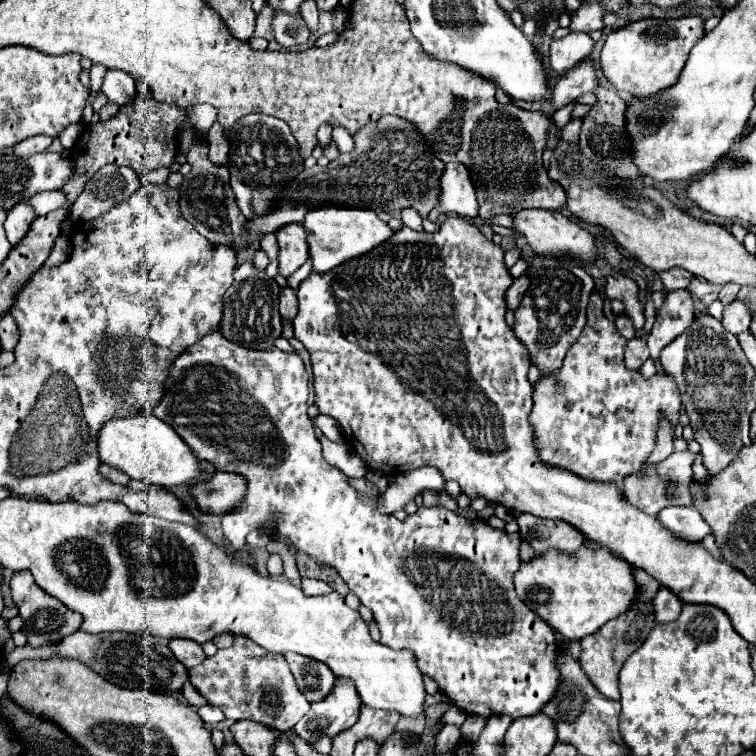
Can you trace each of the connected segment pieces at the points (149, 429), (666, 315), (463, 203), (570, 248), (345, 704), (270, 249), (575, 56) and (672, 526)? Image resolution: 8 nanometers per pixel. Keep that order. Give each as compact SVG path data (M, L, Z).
M139 412L125 418L109 420L101 426L97 434L97 454L103 464L109 464L129 478L143 480L155 486L179 486L179 484L193 484L195 480L203 478L199 470L199 462L187 448L187 444L175 436L175 430L163 424L149 412Z
M687 290L669 292L663 306L657 310L657 318L653 330L647 338L647 346L651 350L651 358L657 360L659 352L667 346L667 342L675 340L693 320L693 300Z
M447 164L441 182L441 204L437 214L455 212L463 218L475 218L479 212L475 186L463 164Z
M523 208L511 212L513 218L513 232L523 236L527 240L527 246L535 254L573 254L581 262L593 262L597 260L597 248L595 248L595 238L581 228L577 222L565 218L561 212L551 212L551 210L541 210L541 208Z
M337 678L331 692L311 704L307 716L303 716L293 728L303 740L317 740L321 736L337 736L341 730L351 728L359 720L361 698L351 680Z
M275 234L263 236L263 240L261 240L261 250L269 256L269 260L277 260L277 240L275 240Z
M571 32L561 40L551 42L551 68L557 74L565 74L575 64L585 60L593 50L593 40L589 34Z
M667 506L659 512L659 520L665 524L665 528L675 532L679 538L701 542L705 534L711 534L711 528L707 528L707 522L699 516L695 508Z

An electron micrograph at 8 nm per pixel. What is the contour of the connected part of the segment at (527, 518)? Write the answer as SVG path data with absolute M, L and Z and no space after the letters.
M517 514L517 524L521 540L527 540L535 554L545 554L547 550L573 554L585 542L585 536L563 520L543 520L531 514Z

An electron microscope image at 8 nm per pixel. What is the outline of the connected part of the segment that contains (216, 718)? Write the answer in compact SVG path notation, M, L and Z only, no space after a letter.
M211 704L201 706L201 708L199 708L199 716L203 718L203 722L209 722L209 724L217 724L217 722L221 722L221 720L225 718L223 712L221 712L219 708L211 706Z

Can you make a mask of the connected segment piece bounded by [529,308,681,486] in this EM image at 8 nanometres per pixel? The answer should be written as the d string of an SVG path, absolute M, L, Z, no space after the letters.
M601 308L591 310L587 324L589 328L583 328L577 342L569 348L563 368L555 376L543 376L537 382L529 420L535 428L535 444L541 450L543 460L575 472L583 480L615 482L617 486L623 486L623 476L639 470L653 452L659 418L667 416L667 420L677 426L681 400L675 392L675 382L667 376L657 374L645 380L639 372L625 368L623 350L627 340L617 332L615 324L603 316Z

